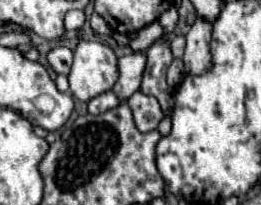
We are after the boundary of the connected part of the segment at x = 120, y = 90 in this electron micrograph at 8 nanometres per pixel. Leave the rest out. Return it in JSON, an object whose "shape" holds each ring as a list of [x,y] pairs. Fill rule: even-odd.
{"shape":[[[145,55],[119,57],[119,73],[121,73],[121,77],[113,85],[113,91],[115,91],[115,95],[119,95],[121,101],[127,101],[139,89],[145,63],[147,63]]]}

